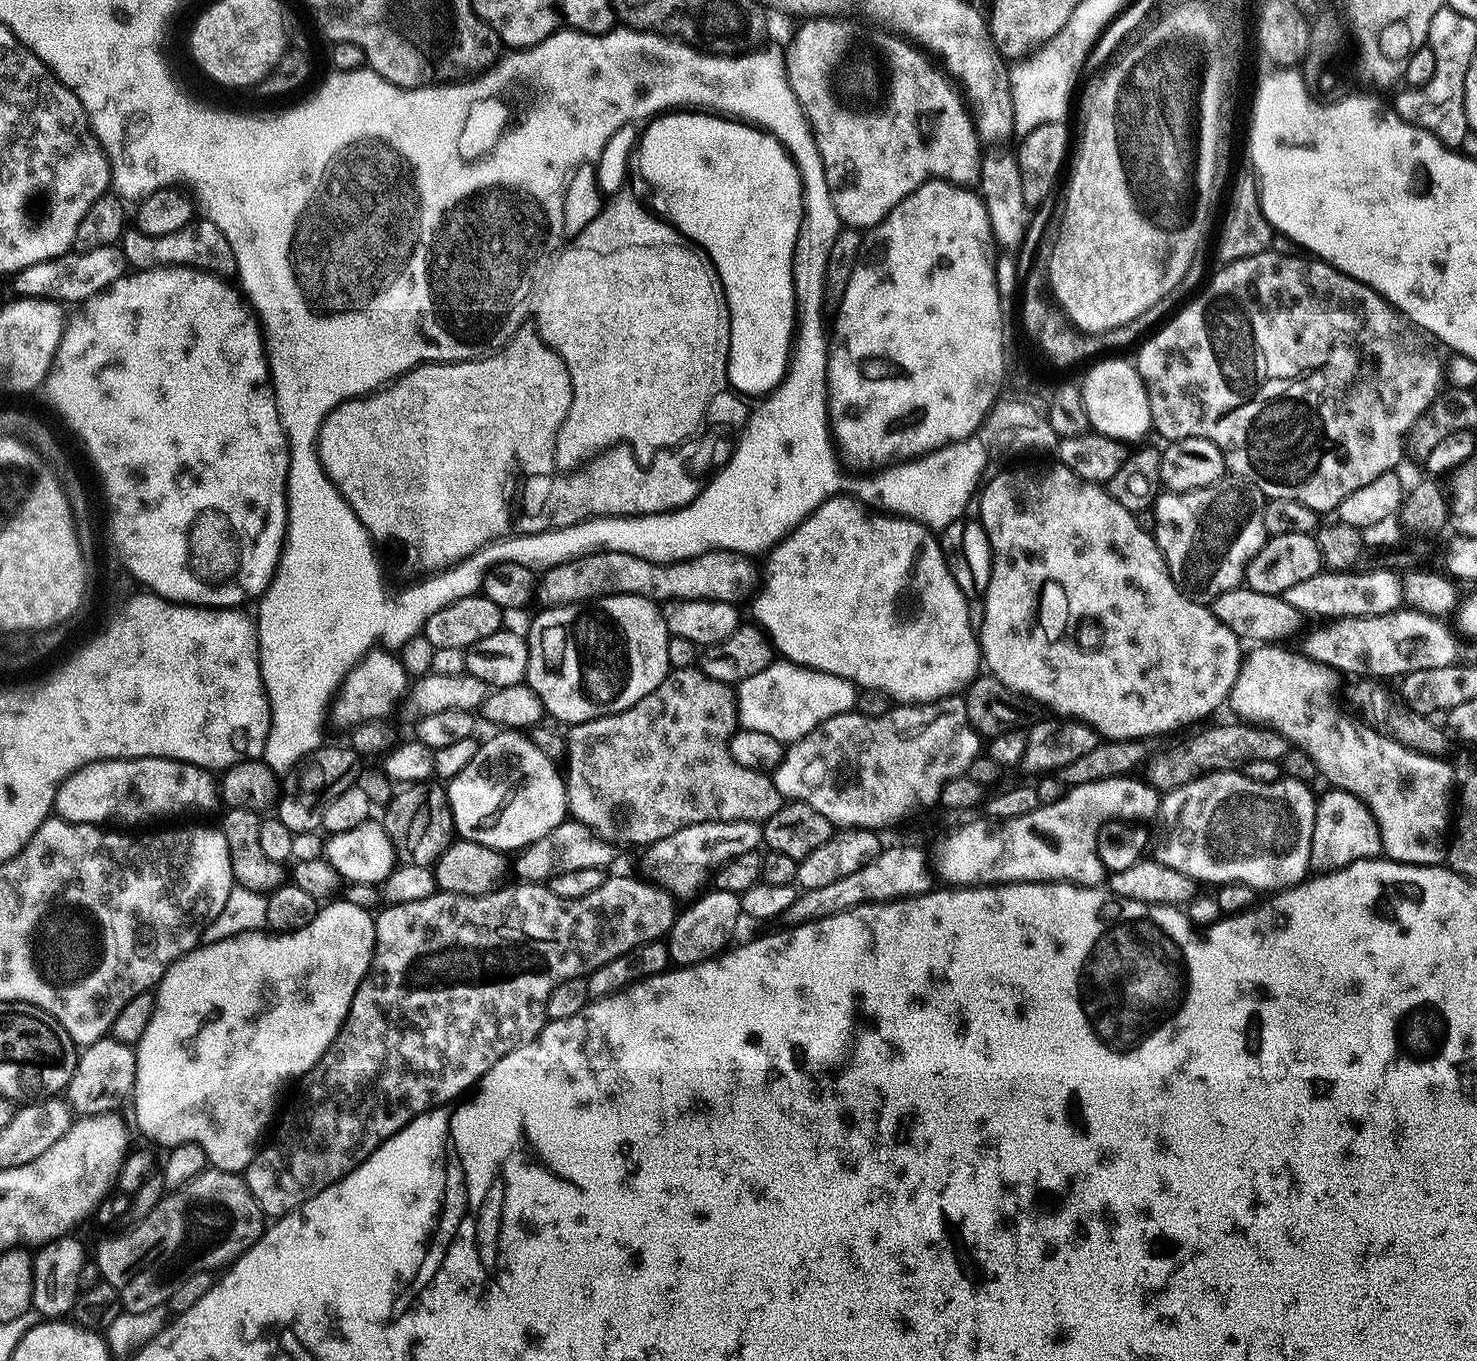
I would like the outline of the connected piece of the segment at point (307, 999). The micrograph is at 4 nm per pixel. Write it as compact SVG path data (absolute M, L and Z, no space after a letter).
M336 898L325 903L317 911L314 922L310 922L310 926L302 926L302 930L297 932L279 934L269 934L264 930L243 932L234 938L224 938L222 942L201 943L182 958L175 960L154 989L156 993L154 1014L150 1016L150 1023L142 1033L142 1038L134 1045L136 1049L134 1101L136 1100L137 1126L156 1144L173 1146L196 1143L205 1151L205 1158L211 1167L220 1168L224 1172L243 1173L262 1147L262 1141L265 1139L264 1131L271 1126L272 1119L276 1116L276 1107L280 1104L280 1095L283 1094L284 1087L295 1076L307 1077L339 1034L340 1027L343 1026L346 1014L350 1010L350 1002L354 1002L354 994L360 983L364 981L368 967L372 965L375 945L376 922L373 913L367 908L354 906L342 898Z

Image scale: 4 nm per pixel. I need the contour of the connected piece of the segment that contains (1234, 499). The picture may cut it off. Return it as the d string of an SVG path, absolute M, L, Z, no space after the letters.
M1235 478L1189 492L1159 493L1154 503L1156 545L1170 570L1170 578L1189 600L1211 602L1218 594L1241 587L1246 566L1269 537L1262 519L1265 503L1266 497L1258 486Z

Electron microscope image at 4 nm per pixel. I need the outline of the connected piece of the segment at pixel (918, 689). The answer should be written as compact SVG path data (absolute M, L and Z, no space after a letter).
M851 494L831 496L822 506L813 510L807 518L797 526L786 539L780 541L767 553L764 568L762 564L762 583L758 591L751 597L752 616L773 649L780 652L789 664L797 664L802 668L813 668L818 672L832 674L838 678L846 678L856 685L857 689L873 688L886 690L894 702L907 706L910 704L932 704L936 700L945 700L947 696L963 693L968 685L976 679L982 668L980 641L972 616L968 613L970 601L962 594L960 583L950 574L948 558L944 555L941 541L936 541L937 533L924 524L908 520L905 516L893 516L879 510L873 510L867 504L857 500Z

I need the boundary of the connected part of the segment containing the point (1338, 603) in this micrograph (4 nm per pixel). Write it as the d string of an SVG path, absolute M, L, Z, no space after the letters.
M1373 568L1371 571L1321 570L1314 578L1298 582L1284 592L1284 600L1305 617L1343 618L1345 616L1381 616L1397 611L1405 603L1404 582L1399 571Z

